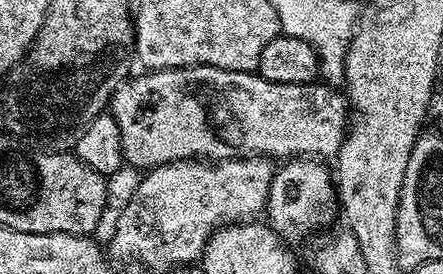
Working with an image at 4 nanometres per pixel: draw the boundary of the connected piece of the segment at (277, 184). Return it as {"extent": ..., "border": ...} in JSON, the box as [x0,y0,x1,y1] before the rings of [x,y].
{"extent":[265,157,337,240],"border":[[[315,157],[289,159],[276,170],[275,176],[271,178],[265,215],[271,218],[270,230],[280,240],[303,239],[314,223],[321,222],[326,215],[331,215],[334,211],[336,214],[337,187],[333,182],[332,172],[323,163],[326,162]]]}

